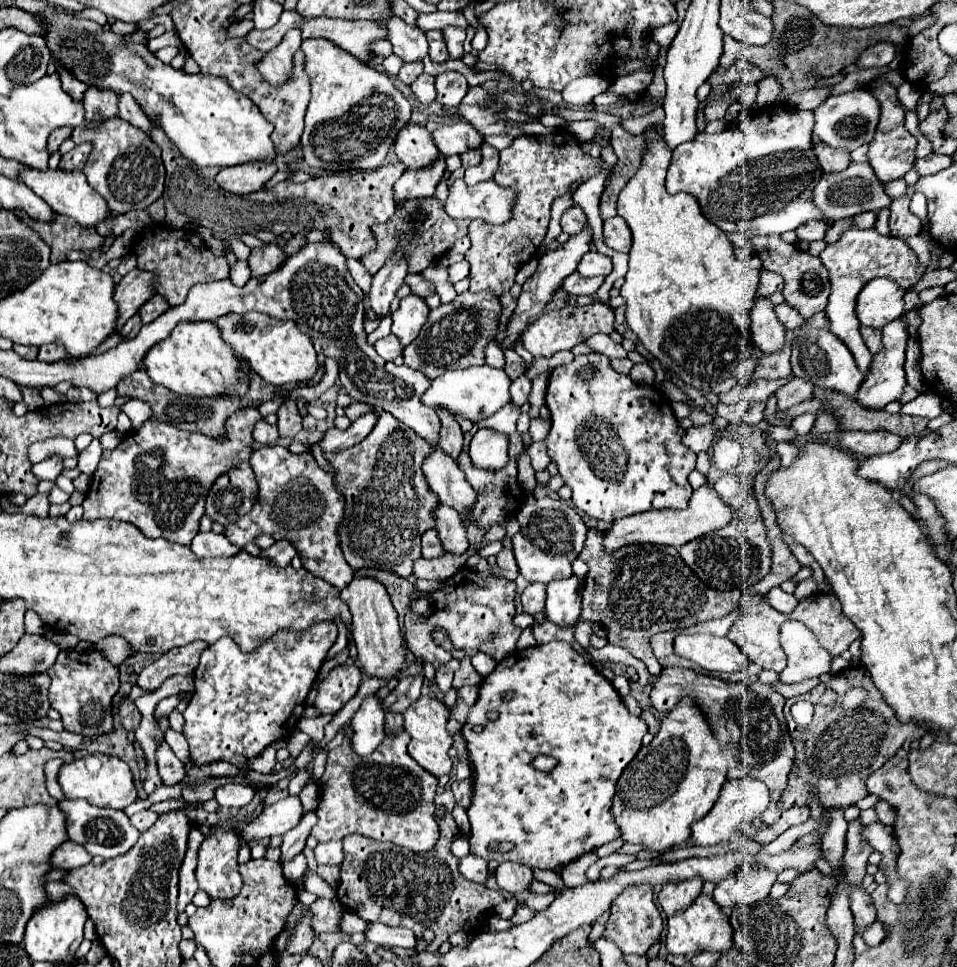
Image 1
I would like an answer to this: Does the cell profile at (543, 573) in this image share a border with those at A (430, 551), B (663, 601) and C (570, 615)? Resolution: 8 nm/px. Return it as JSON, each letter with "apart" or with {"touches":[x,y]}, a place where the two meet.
{"A":"apart","B":{"touches":[584,543]},"C":{"touches":[558,578]}}

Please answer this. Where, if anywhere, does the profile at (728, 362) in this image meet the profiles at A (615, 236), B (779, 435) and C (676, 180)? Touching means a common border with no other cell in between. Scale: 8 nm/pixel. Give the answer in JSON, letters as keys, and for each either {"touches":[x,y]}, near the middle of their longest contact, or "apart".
{"A":{"touches":[629,229]},"B":"apart","C":{"touches":[691,195]}}

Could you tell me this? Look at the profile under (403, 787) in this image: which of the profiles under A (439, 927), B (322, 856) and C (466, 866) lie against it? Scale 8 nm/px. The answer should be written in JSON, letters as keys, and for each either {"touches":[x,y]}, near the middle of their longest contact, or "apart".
{"A":{"touches":[398,845]},"B":{"touches":[330,841]},"C":"apart"}

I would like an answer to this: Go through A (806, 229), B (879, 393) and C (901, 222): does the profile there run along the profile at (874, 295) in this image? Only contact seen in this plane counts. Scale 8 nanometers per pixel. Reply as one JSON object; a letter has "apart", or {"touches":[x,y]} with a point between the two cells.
{"A":"apart","B":{"touches":[889,323]},"C":"apart"}

